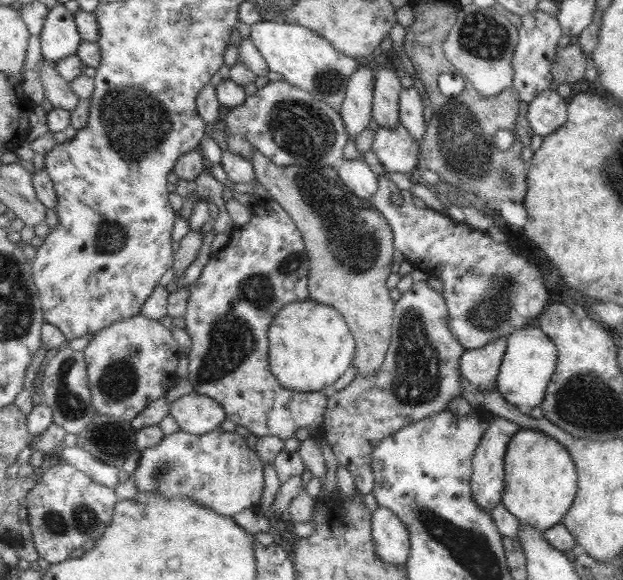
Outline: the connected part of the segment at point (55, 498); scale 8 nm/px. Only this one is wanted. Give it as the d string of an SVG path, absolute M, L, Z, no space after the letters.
M64 460L50 461L41 481L29 492L25 506L29 511L33 540L40 557L51 564L70 560L75 549L105 535L120 502L115 487L97 483L88 473Z

